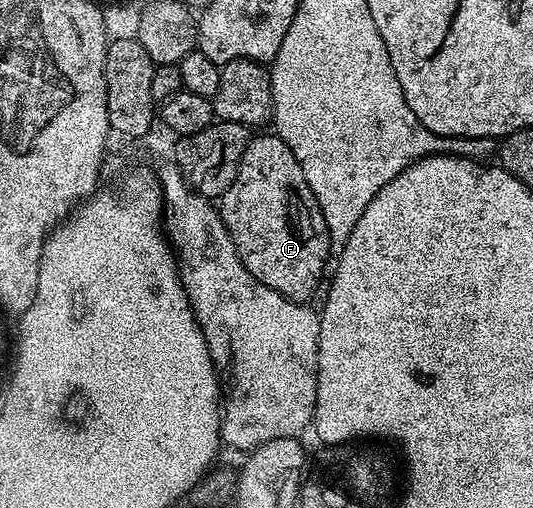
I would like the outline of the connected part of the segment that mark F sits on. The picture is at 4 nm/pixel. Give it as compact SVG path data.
M253 135L249 139L238 174L219 197L218 207L242 266L287 300L311 301L314 286L325 275L324 263L330 260L328 231L298 158L280 136Z

